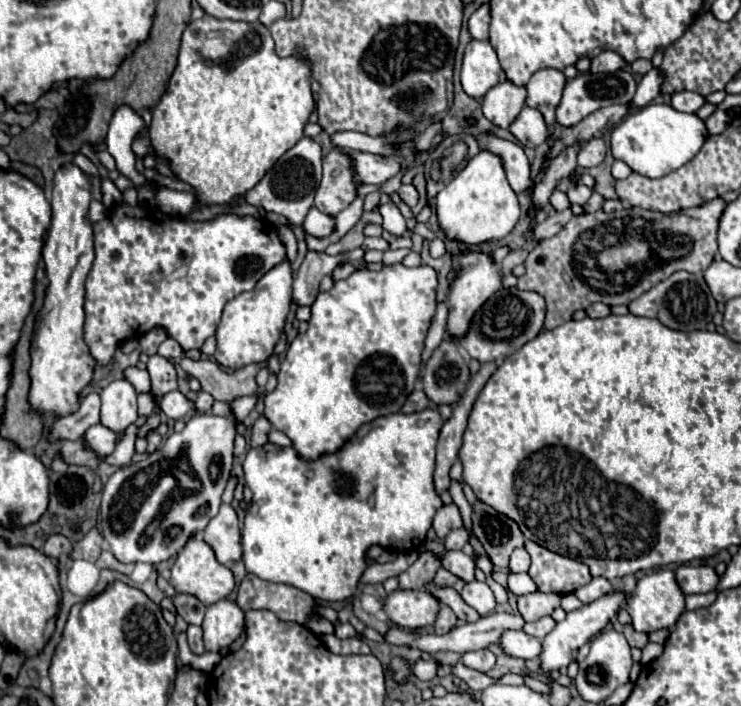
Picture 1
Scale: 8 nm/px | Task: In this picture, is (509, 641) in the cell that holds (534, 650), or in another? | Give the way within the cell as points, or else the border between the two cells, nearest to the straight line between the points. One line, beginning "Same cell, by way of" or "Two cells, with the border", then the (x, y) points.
Same cell, by way of (521, 649)

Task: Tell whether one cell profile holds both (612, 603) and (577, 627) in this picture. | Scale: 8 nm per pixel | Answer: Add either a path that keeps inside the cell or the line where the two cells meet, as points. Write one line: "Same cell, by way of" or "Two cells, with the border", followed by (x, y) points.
Same cell, by way of (579, 622)

